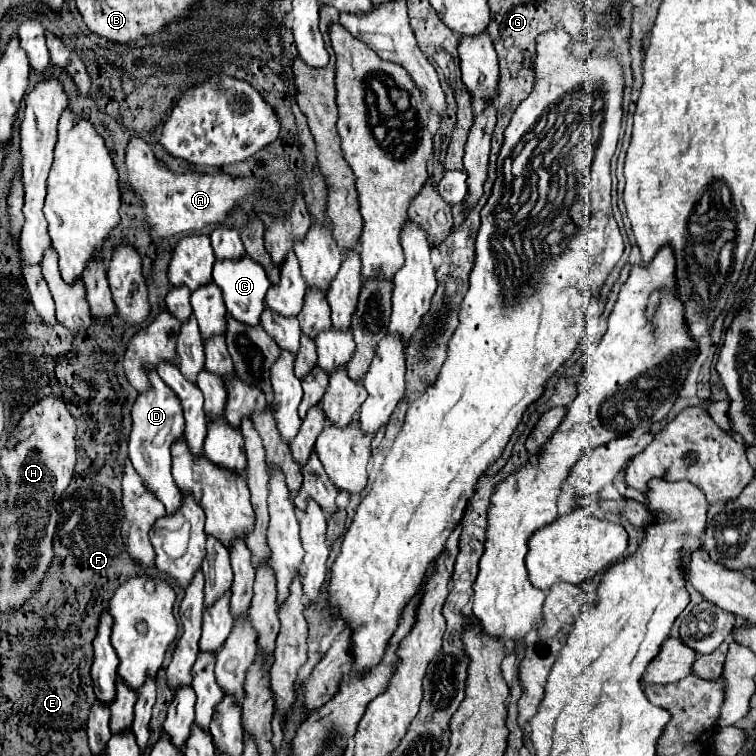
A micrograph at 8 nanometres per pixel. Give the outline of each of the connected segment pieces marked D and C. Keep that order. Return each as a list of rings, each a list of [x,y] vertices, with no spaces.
[[[151,373],[149,379],[151,379],[151,391],[141,393],[131,409],[133,429],[129,437],[129,459],[135,471],[139,473],[139,477],[143,477],[143,485],[147,485],[147,489],[151,489],[151,493],[155,493],[159,501],[163,501],[167,515],[171,515],[177,513],[181,507],[181,493],[171,477],[171,447],[183,437],[185,421],[175,393],[171,393],[171,389],[163,385],[157,373]]]
[[[243,257],[239,261],[215,261],[213,283],[217,283],[219,289],[223,291],[223,301],[225,301],[227,313],[235,321],[239,321],[247,327],[255,327],[261,323],[261,313],[265,311],[265,293],[271,287],[261,265],[257,265],[249,257]]]

